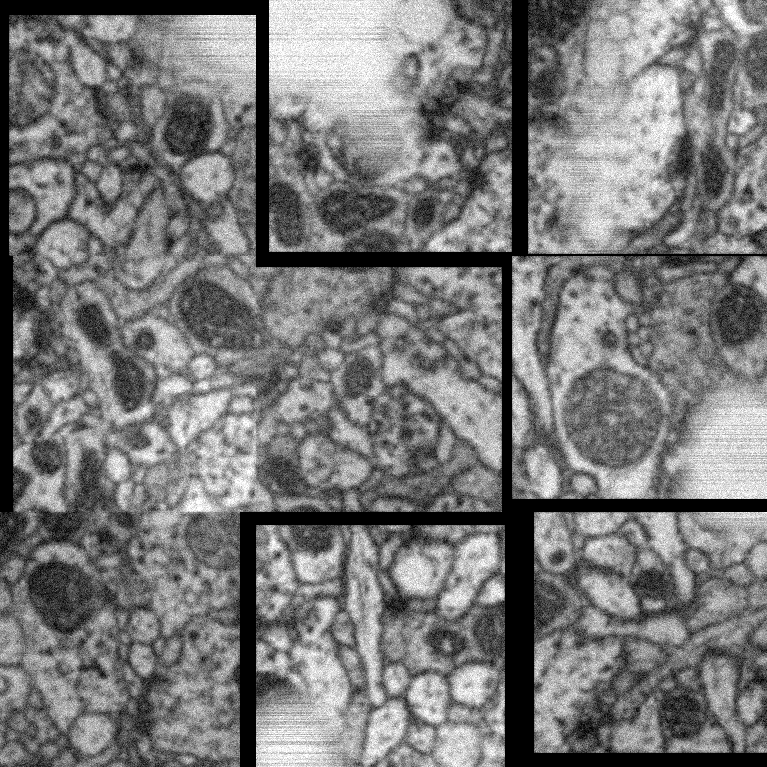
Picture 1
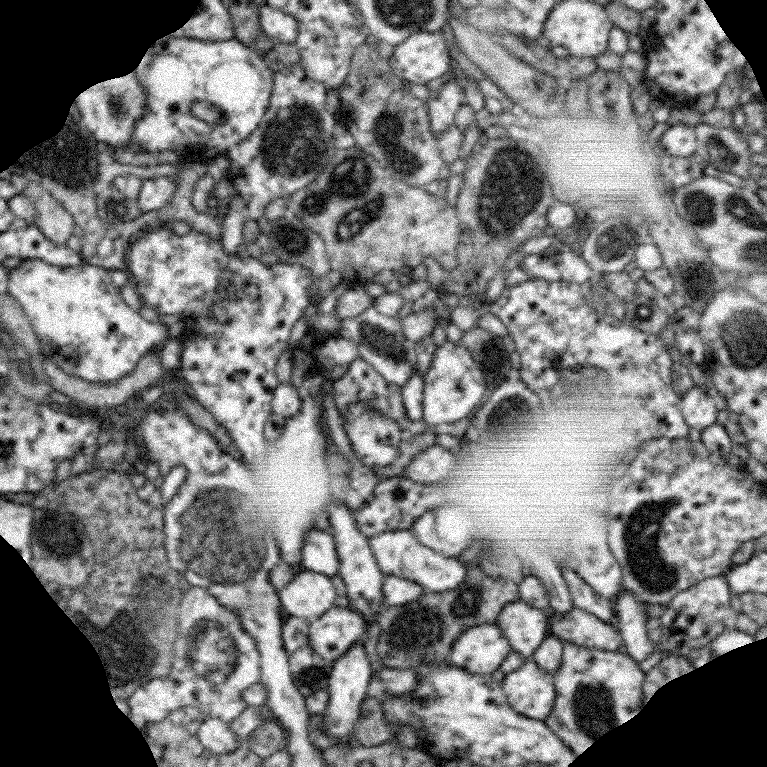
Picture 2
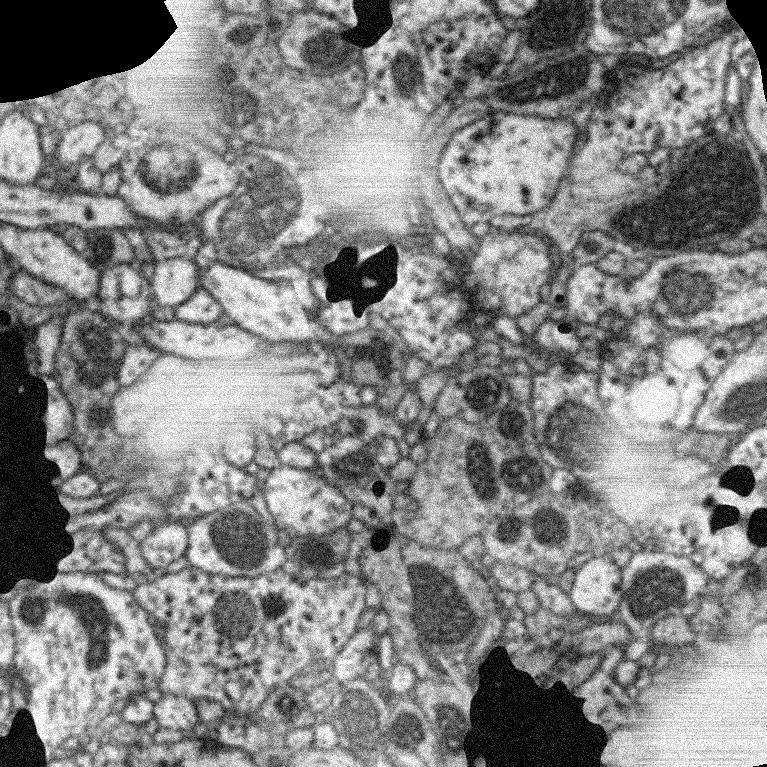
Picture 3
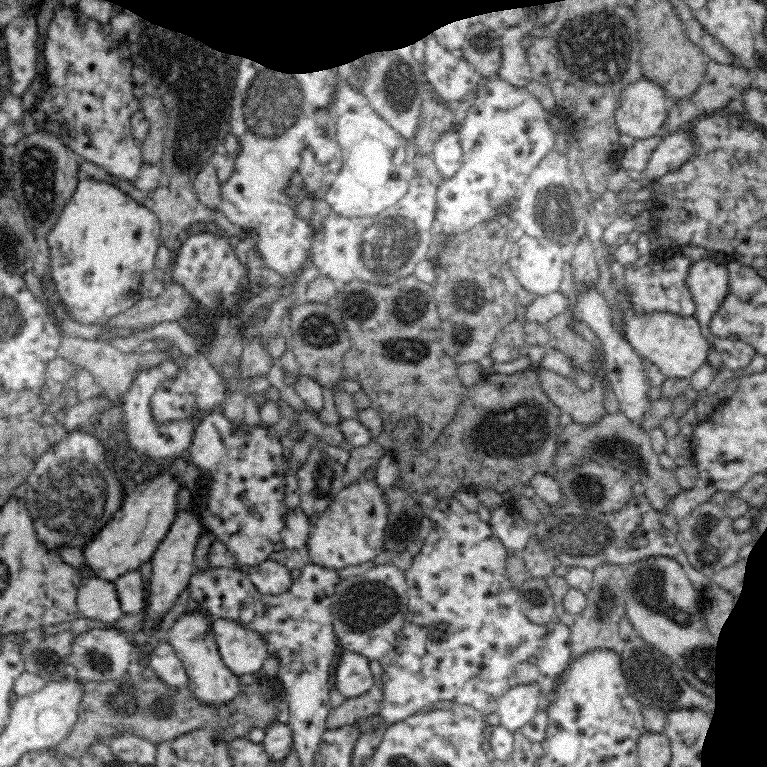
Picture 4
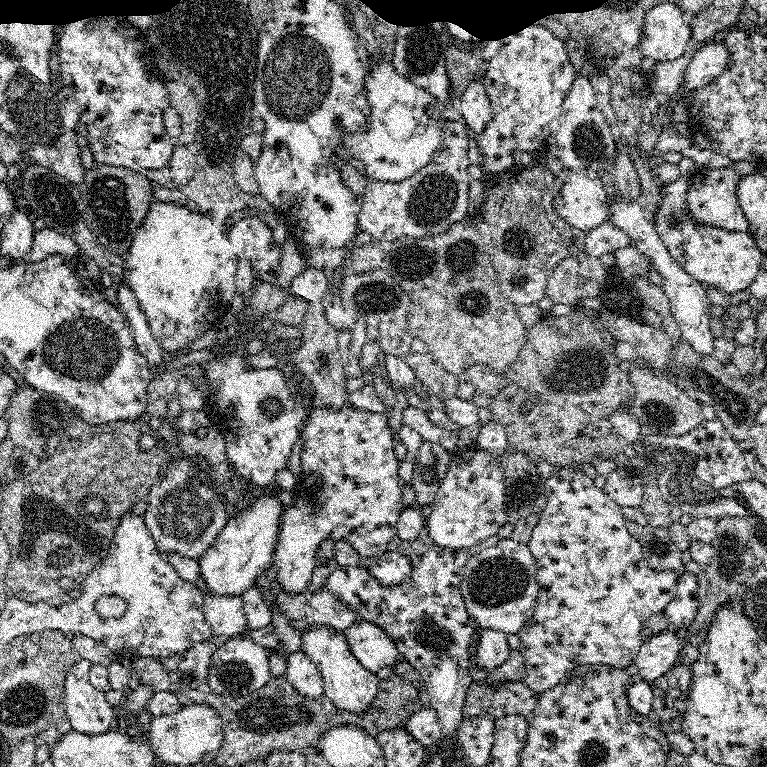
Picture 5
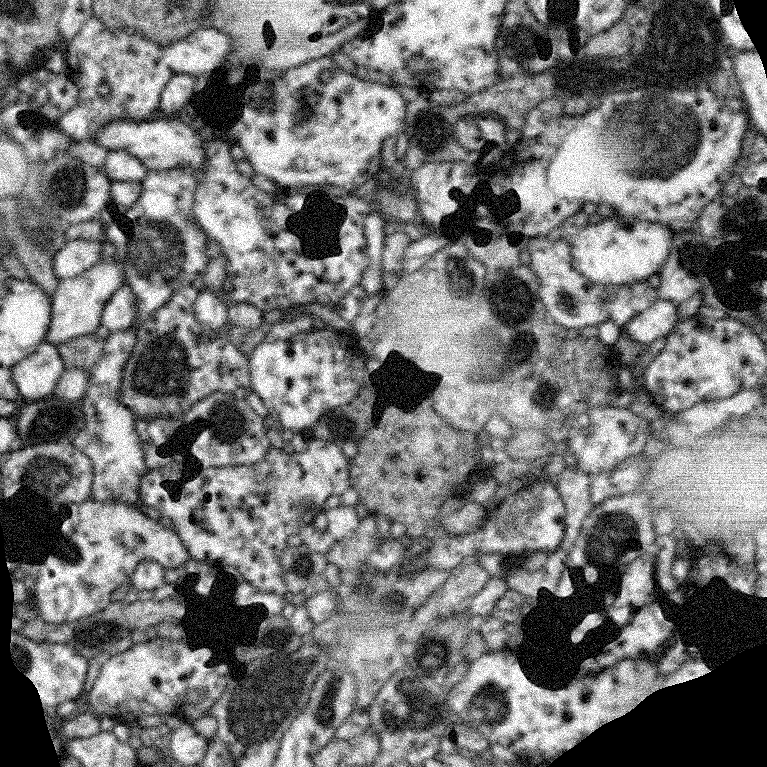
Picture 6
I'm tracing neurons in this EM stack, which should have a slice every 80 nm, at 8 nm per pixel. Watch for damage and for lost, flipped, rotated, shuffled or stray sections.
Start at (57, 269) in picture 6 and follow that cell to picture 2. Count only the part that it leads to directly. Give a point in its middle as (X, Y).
(398, 591)

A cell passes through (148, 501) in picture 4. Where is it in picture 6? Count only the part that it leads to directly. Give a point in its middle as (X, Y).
(160, 145)

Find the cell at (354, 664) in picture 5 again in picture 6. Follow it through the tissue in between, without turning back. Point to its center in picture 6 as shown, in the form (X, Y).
(77, 304)

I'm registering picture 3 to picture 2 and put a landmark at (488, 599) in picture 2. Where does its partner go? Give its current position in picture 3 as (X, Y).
(92, 440)

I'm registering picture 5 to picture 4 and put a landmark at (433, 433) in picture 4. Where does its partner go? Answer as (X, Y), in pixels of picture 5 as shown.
(534, 401)

